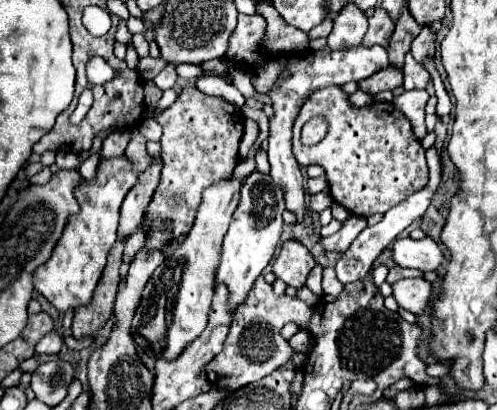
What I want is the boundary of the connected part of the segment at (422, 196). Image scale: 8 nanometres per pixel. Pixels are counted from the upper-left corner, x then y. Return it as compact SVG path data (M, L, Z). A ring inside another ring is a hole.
M427 149L427 163L429 163L429 183L425 185L425 189L421 189L421 191L417 191L417 193L405 197L405 201L401 201L401 203L395 205L393 209L389 209L377 225L365 227L365 229L357 235L357 239L351 243L351 247L339 257L339 261L337 261L337 265L335 265L335 271L337 271L337 279L339 279L341 283L359 281L361 277L365 277L367 271L371 269L373 261L381 255L381 251L383 251L385 247L389 247L389 243L391 243L401 231L405 231L413 221L417 221L417 219L423 217L423 213L427 211L427 207L429 207L429 203L431 203L433 193L437 191L437 187L439 187L439 183L441 183L440 155L437 155L435 149Z

